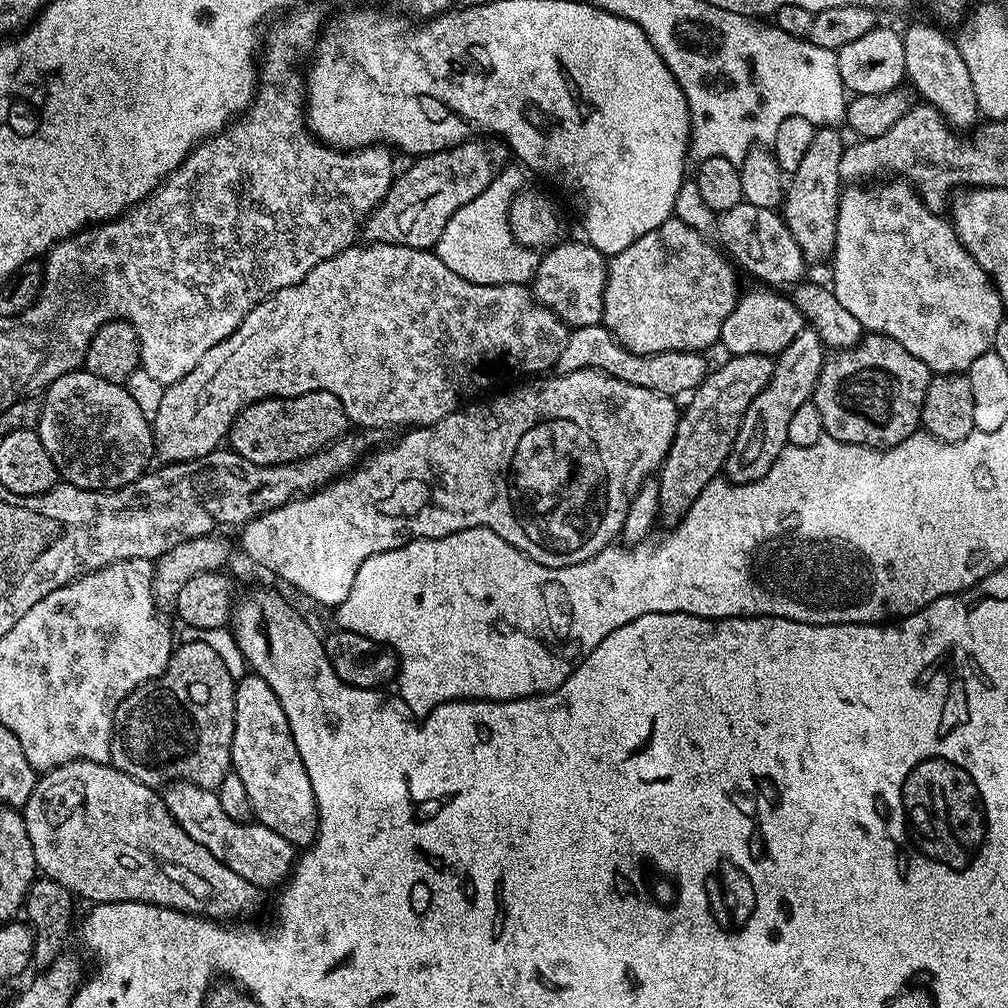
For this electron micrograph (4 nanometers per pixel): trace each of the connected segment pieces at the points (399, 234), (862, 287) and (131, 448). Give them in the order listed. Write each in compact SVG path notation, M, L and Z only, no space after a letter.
M473 138L463 140L461 144L456 144L452 148L443 148L437 152L431 152L428 156L417 156L411 161L412 165L405 170L404 173L397 175L393 179L390 190L382 198L382 202L374 211L368 215L368 219L362 225L362 236L365 241L374 244L397 244L398 246L410 246L411 248L423 248L425 250L435 249L438 238L442 234L442 230L446 230L446 222L450 222L450 218L454 218L454 214L458 210L462 210L462 206L466 206L466 202L470 202L474 198L478 198L478 194L482 194L482 190L486 190L486 186L490 186L490 182L494 182L494 178L509 163L510 149L503 139L500 138Z
M900 178L889 179L889 184L880 184L877 188L868 188L872 186L848 186L840 193L840 205L838 206L838 226L836 227L836 251L830 257L832 264L832 281L830 287L833 294L858 318L858 322L869 333L889 336L894 338L894 342L902 342L914 358L922 358L926 366L933 374L942 372L967 373L970 362L974 358L986 354L992 348L994 334L998 330L1000 321L1005 319L1006 305L1000 301L1000 295L996 293L996 285L992 283L990 277L974 262L974 258L964 247L962 242L957 238L956 232L952 229L951 223L943 215L932 212L924 201L920 199L915 188L911 184Z
M77 370L75 372L67 372L62 374L62 378L58 378L54 383L49 384L42 396L40 405L40 421L37 422L35 429L40 435L42 446L46 446L46 454L50 454L50 458L56 463L56 471L67 483L73 484L75 488L85 488L91 492L106 492L126 486L130 482L137 480L139 476L143 476L149 471L151 460L154 460L154 441L152 438L152 425L149 420L142 414L142 410L138 410L138 402L134 402L134 398L129 394L127 387L123 384L115 384L114 382L106 382L103 378L95 377L94 374L85 370Z

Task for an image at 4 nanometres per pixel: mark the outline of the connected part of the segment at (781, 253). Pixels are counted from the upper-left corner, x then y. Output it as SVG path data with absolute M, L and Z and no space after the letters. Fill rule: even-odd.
M742 202L730 210L719 213L715 235L720 236L719 243L722 245L723 251L741 269L744 267L750 275L765 280L768 283L765 285L788 284L787 286L795 286L805 279L804 255L798 248L798 242L794 242L794 234L790 234L783 215L779 211L763 209L761 206Z

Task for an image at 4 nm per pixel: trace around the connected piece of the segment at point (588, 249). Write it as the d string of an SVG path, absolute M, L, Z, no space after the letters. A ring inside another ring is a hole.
M565 239L540 256L536 275L530 281L532 295L552 309L569 329L594 326L604 318L604 291L608 285L608 260L595 246L583 239Z

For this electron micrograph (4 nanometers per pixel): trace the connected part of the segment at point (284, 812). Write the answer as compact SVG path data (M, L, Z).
M247 674L236 680L236 721L234 722L234 738L232 739L232 771L242 778L246 786L246 794L250 794L252 815L261 824L265 824L274 834L282 834L286 842L295 844L303 850L313 844L320 833L318 822L318 806L314 798L314 786L310 786L310 774L305 753L296 745L297 733L286 722L286 710L282 710L282 702L278 702L278 694L270 690L268 681L258 674Z

